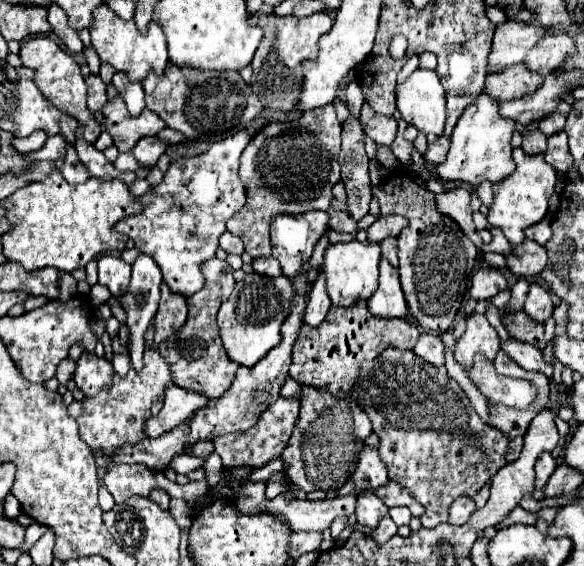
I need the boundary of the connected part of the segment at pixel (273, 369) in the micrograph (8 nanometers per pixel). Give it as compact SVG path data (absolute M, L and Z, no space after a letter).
M326 230L324 236L318 240L318 244L314 248L314 254L308 260L308 264L304 264L302 270L294 278L290 278L292 288L296 290L296 296L292 300L290 314L286 316L286 320L284 320L284 324L280 328L280 334L282 334L280 344L276 348L272 348L272 352L268 352L268 356L264 356L264 360L260 360L260 364L256 364L256 368L238 368L236 378L234 378L232 386L224 392L224 396L218 398L218 400L210 400L204 408L200 408L184 424L176 426L174 430L166 432L160 438L154 438L154 440L146 438L146 440L138 442L138 444L120 446L112 454L112 460L116 464L144 464L144 466L148 466L148 468L152 468L156 472L162 472L162 470L168 468L168 464L170 464L170 460L174 456L178 456L178 454L182 454L186 450L186 446L194 446L198 440L214 440L216 436L224 436L224 434L230 434L230 432L246 432L256 424L256 420L264 412L264 408L268 408L272 402L278 400L280 386L284 384L284 380L288 376L288 368L290 368L290 360L292 360L292 344L298 338L298 332L300 332L300 326L302 326L300 316L302 316L302 312L306 308L306 302L308 302L308 296L310 296L310 290L312 290L312 280L308 278L308 272L310 270L322 272L324 250L330 246L328 234L330 234L330 230Z

